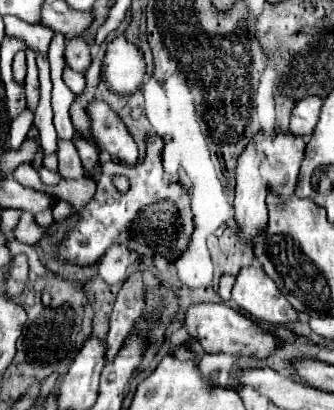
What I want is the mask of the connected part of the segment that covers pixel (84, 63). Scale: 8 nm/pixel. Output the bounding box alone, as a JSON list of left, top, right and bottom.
[64,38,92,72]

